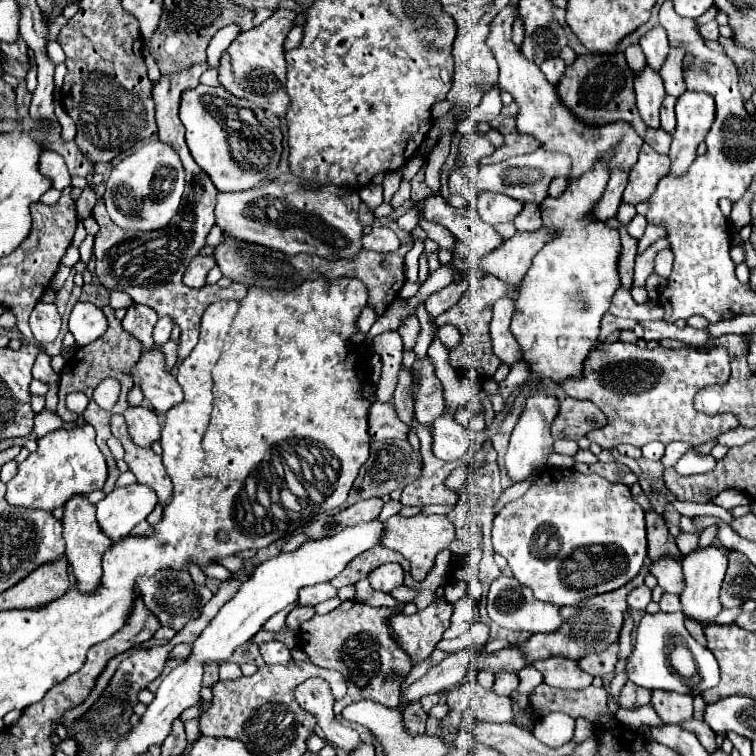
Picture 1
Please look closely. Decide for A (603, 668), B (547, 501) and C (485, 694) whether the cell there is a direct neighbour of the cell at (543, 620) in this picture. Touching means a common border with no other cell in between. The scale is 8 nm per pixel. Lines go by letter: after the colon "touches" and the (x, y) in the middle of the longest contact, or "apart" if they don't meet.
A: apart
B: touches (532, 593)
C: apart

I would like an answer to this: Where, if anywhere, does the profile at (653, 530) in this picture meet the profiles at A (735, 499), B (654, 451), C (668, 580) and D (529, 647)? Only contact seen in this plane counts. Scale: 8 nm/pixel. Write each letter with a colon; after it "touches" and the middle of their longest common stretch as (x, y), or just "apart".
A: apart
B: apart
C: touches (663, 555)
D: apart

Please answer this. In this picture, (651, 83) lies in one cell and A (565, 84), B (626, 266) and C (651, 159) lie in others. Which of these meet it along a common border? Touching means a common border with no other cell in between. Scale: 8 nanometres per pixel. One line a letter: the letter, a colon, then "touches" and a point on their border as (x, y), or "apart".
A: touches (638, 110)
B: apart
C: apart

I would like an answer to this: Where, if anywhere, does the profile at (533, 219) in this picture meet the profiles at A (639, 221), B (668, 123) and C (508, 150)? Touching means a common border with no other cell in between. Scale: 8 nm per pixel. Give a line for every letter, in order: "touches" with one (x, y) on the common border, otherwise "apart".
A: apart
B: apart
C: apart

